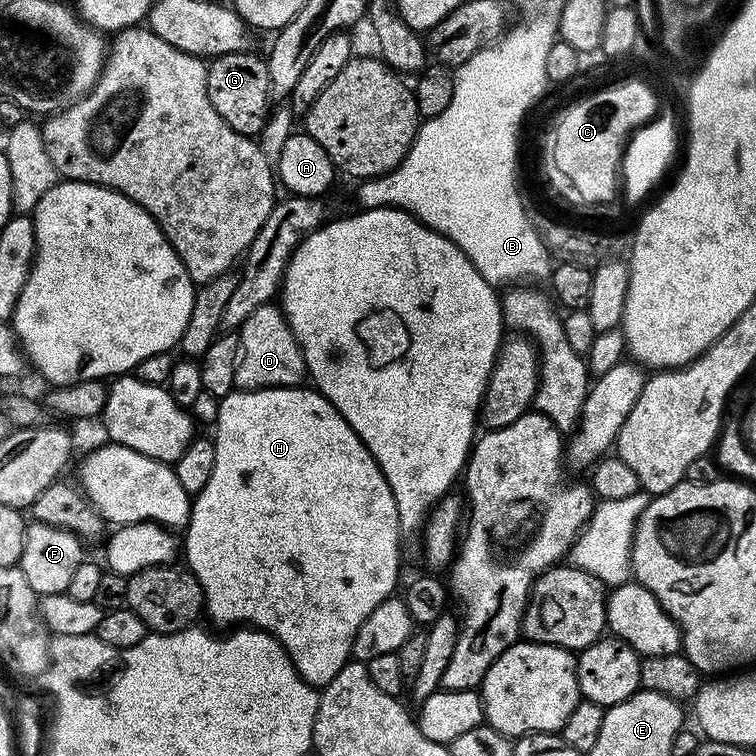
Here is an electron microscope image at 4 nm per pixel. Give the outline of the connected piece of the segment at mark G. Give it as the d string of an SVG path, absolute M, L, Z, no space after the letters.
M231 52L215 57L208 64L206 90L214 110L218 110L222 122L226 122L230 130L256 138L268 124L268 111L274 107L274 101L267 59L263 55L255 56L254 52Z

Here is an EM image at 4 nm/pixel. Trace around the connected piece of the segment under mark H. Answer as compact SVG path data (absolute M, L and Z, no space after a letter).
M315 387L263 388L253 392L233 390L229 396L221 399L214 431L214 474L210 474L206 490L202 490L192 500L192 513L188 515L184 540L182 536L182 556L188 559L186 567L196 575L204 591L206 616L216 624L251 626L259 631L269 632L286 650L302 679L313 686L329 684L334 674L338 674L338 670L342 670L342 666L353 659L354 638L362 622L366 622L366 618L374 614L377 606L397 591L402 537L394 494L368 447L358 438L346 418L342 418L340 411Z

